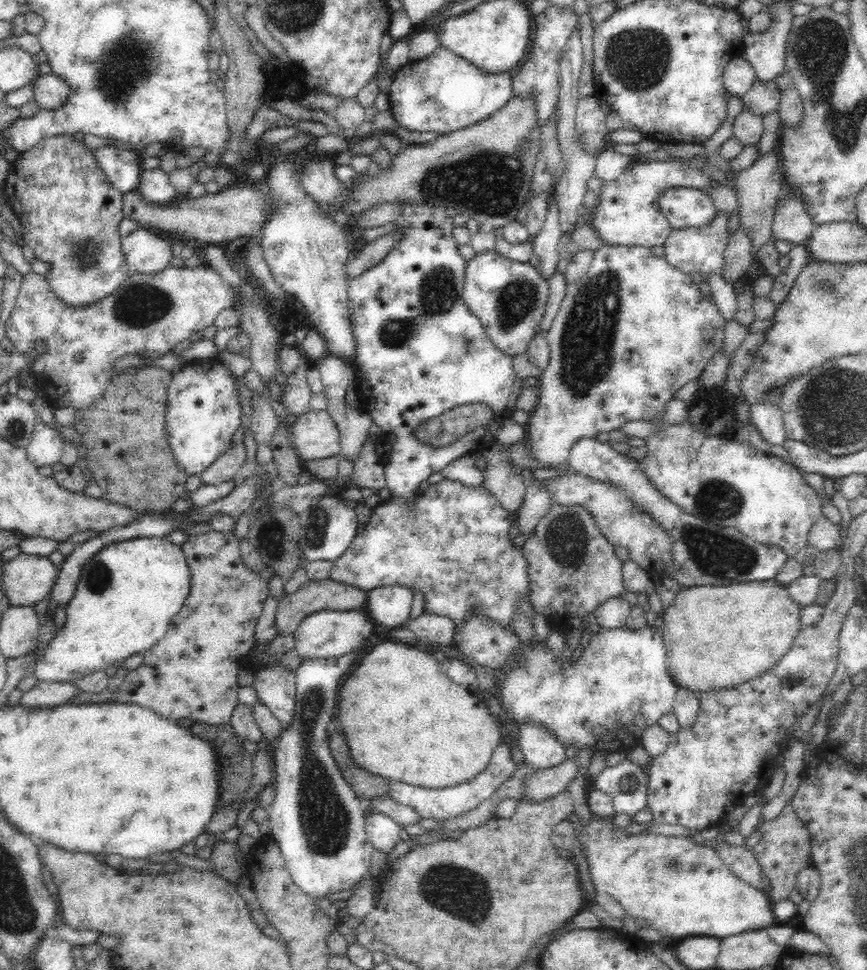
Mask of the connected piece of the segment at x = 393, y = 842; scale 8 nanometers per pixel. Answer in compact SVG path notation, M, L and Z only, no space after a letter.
M367 812L365 818L365 828L368 834L368 841L372 847L380 852L388 853L401 841L401 827L380 812Z

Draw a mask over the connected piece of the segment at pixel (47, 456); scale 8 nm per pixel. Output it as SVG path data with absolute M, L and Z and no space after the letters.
M39 420L31 441L25 447L27 460L38 468L59 463L65 441L61 433L58 433L54 427Z

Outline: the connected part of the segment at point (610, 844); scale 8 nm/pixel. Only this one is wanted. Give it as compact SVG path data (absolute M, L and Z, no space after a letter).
M573 812L567 820L576 827L576 838L584 849L583 855L595 890L610 894L630 916L644 918L646 924L660 931L662 938L708 936L722 939L774 925L773 904L768 899L768 894L737 878L722 863L714 849L698 845L684 836L630 834L626 829L615 828L615 817L592 816L588 824L583 824Z

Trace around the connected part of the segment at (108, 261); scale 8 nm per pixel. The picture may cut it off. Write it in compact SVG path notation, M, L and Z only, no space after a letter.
M64 134L41 138L36 146L17 154L2 186L6 202L20 219L20 237L34 250L35 258L49 266L45 274L46 282L64 304L76 308L98 302L118 290L128 278L129 270L122 253L122 236L118 233L118 224L124 218L124 193L108 181L97 165L93 151L82 141Z

